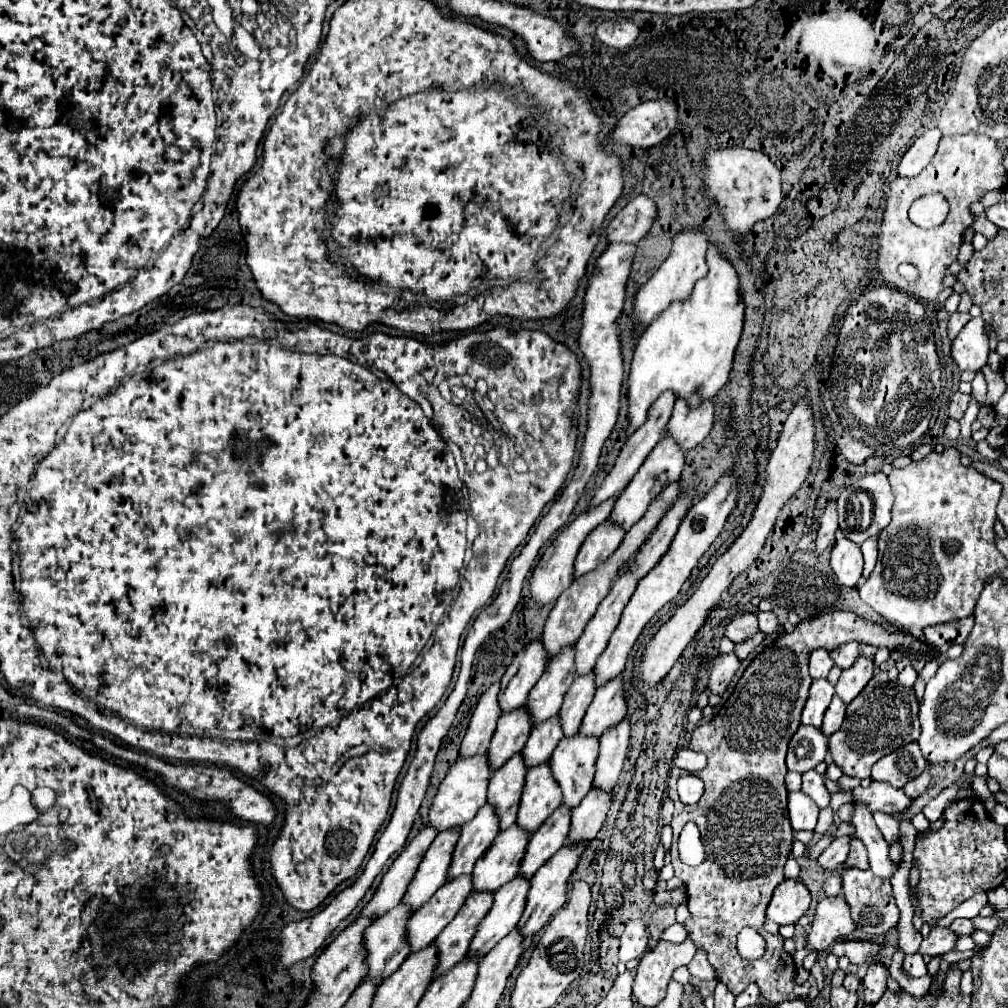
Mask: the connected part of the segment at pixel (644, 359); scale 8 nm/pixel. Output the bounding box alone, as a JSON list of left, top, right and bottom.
[625,246,745,438]

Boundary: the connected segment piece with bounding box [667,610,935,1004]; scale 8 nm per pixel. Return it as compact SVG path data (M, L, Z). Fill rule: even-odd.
M839 610L801 620L793 632L781 632L773 644L765 646L761 654L753 658L711 722L699 724L693 730L689 748L707 756L707 766L701 772L695 772L695 776L705 782L701 800L693 806L679 800L677 778L683 776L685 770L673 768L669 776L667 794L675 802L671 820L673 844L669 854L675 876L687 884L691 918L687 918L685 926L695 946L707 952L711 966L719 974L719 982L725 982L733 994L741 994L751 982L759 984L761 994L771 1004L809 994L809 984L797 986L793 982L795 964L791 954L783 952L783 938L769 936L769 932L763 930L763 924L771 894L777 884L785 880L783 866L793 844L793 828L787 816L785 754L793 732L801 724L801 712L811 686L809 656L817 648L835 650L847 642L863 642L889 650L913 646L915 650L935 652L923 638L915 638L909 632L885 630L853 612ZM689 820L699 826L705 846L705 860L699 866L683 864L677 852L679 834ZM745 926L755 928L767 942L765 954L759 960L745 960L737 952L735 940Z

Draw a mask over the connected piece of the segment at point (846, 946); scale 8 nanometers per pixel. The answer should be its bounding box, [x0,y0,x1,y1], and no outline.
[831,940,879,966]

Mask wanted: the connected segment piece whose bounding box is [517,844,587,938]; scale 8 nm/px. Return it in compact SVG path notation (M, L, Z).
M565 844L555 856L551 856L551 860L547 860L547 864L543 864L543 868L539 868L539 872L535 872L535 876L531 878L531 888L529 888L529 894L527 894L527 904L525 904L525 912L517 924L517 930L523 938L539 932L549 916L553 912L557 912L563 902L565 902L565 892L567 892L567 880L569 876L573 874L577 862L579 862L579 856L581 852L585 850L587 844L577 844L577 846L571 846L571 844Z

